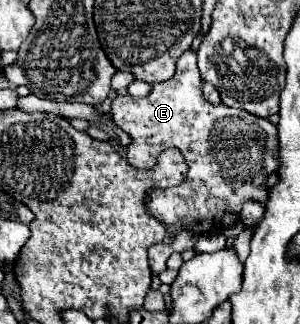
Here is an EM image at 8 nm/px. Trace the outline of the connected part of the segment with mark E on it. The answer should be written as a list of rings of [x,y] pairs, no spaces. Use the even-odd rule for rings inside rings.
[[[187,51],[177,61],[175,77],[165,83],[153,85],[153,93],[147,97],[131,97],[117,95],[111,105],[113,121],[119,129],[123,129],[131,137],[131,145],[127,147],[127,161],[137,169],[151,169],[157,163],[157,157],[163,149],[177,147],[187,159],[189,171],[181,185],[155,189],[147,201],[147,209],[153,217],[157,217],[171,235],[177,235],[183,229],[195,233],[217,233],[221,229],[221,217],[227,211],[241,211],[241,205],[249,199],[265,203],[269,189],[265,187],[265,179],[269,173],[275,173],[279,167],[277,159],[277,127],[267,119],[255,117],[243,109],[227,107],[227,105],[211,105],[201,95],[201,81],[197,69],[195,51]]]

